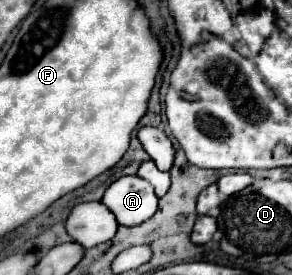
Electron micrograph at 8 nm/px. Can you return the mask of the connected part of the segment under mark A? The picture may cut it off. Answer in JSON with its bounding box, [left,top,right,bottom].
[102,175,158,225]

